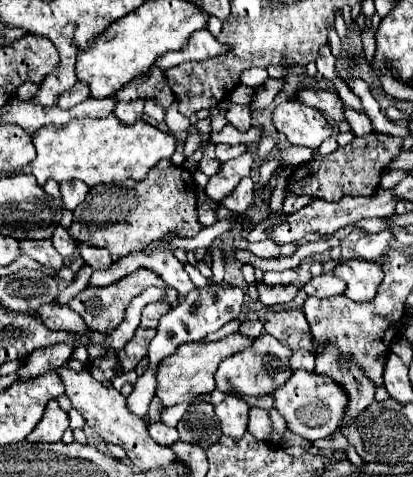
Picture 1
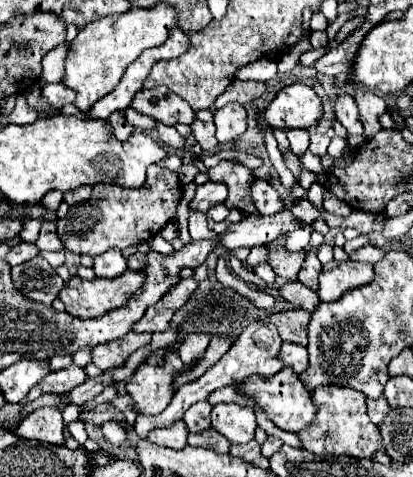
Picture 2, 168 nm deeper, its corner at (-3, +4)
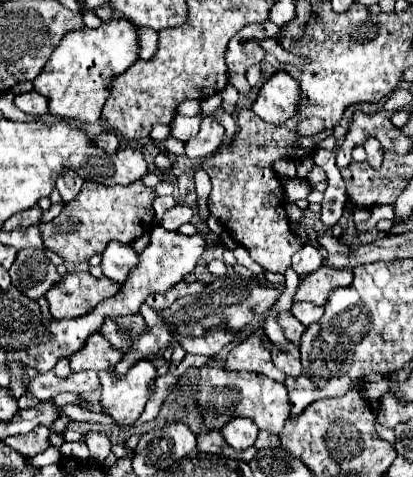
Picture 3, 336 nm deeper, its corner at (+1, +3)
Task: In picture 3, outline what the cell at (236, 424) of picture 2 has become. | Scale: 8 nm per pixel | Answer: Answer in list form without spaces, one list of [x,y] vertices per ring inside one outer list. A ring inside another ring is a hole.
[[[235,417],[221,427],[221,435],[235,449],[251,447],[257,439],[257,431],[257,425],[253,425],[253,421],[249,421],[247,417]]]

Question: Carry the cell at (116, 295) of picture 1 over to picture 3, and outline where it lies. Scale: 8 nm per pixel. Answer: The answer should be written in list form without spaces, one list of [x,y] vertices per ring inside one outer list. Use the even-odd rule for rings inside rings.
[[[73,271],[67,273],[59,285],[49,289],[45,299],[49,301],[51,315],[55,319],[73,319],[91,313],[101,301],[113,297],[119,289],[121,283],[107,277],[97,279],[91,273]]]

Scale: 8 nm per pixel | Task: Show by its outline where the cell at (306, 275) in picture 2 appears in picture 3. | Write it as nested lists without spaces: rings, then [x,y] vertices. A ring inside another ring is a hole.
[[[307,243],[301,251],[297,251],[297,253],[293,255],[293,269],[295,269],[295,273],[297,273],[299,277],[305,277],[305,275],[317,271],[321,265],[323,265],[321,253],[319,253],[319,249],[317,249],[315,245],[311,245],[311,243]]]

